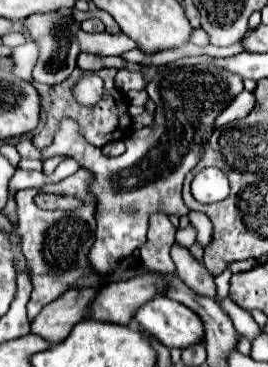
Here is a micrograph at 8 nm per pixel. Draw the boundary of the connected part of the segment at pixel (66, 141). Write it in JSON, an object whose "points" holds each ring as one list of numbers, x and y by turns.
{"points":[[208,65,208,67,164,67,146,85,146,91,148,91,150,99,156,103,154,123,144,129,134,129,126,137,126,151,120,157,112,157,112,159,104,157,98,147,86,143,85,137,82,137,82,133,78,131,78,125,70,119,64,119,60,123,52,145,46,149,36,149,29,139,20,139,20,143,16,145,16,149,22,157,41,161,56,155,72,155,82,169,92,173,88,191,96,197,98,205,96,205,96,239,94,239,94,245,92,245,88,257,90,257,90,267,98,275,114,273,114,269,118,269,118,265,124,259,132,257,134,251,138,251,142,247,142,243,146,242,148,217,152,213,166,213,166,215,178,215,178,217,190,213,190,209,182,201,184,177,202,159,204,145,208,143,212,129,214,129,214,119,232,103,232,99,238,93,244,91,244,83,242,83,242,77,234,75,232,71,218,69,212,65]]}

